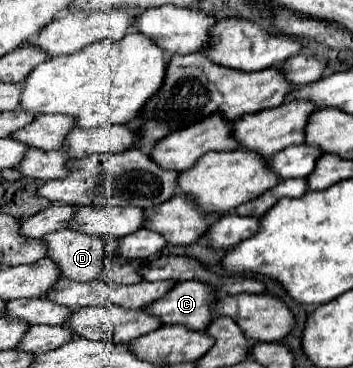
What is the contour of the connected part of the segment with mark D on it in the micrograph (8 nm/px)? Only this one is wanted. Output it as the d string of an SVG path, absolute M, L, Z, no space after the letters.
M60 229L44 235L46 257L58 265L60 277L72 281L92 281L104 269L106 237L92 237L72 229Z

